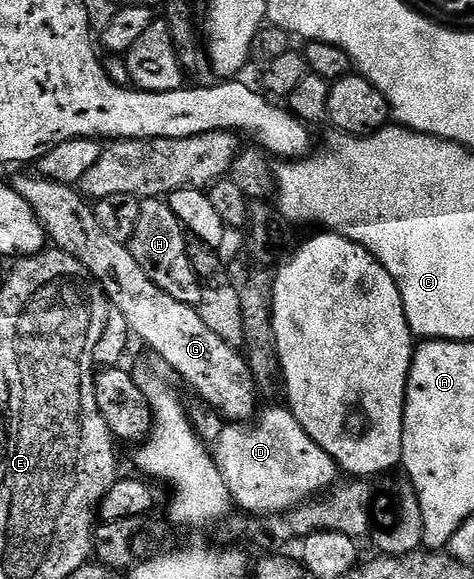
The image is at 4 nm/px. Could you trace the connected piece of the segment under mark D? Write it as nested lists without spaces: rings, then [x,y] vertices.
[[[270,404],[266,408],[249,424],[224,424],[223,419],[217,416],[196,422],[197,433],[212,444],[214,462],[220,476],[224,476],[233,505],[250,516],[291,510],[293,506],[300,506],[329,491],[340,478],[338,465],[332,456],[328,456],[328,452],[324,452],[324,448],[320,448],[304,428],[300,428],[289,408],[282,404]]]

